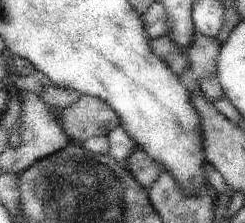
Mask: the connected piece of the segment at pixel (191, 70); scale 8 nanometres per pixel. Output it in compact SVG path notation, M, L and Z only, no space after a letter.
M197 33L186 51L188 69L180 75L195 95L201 93L212 102L226 97L216 71L221 45L218 38Z

